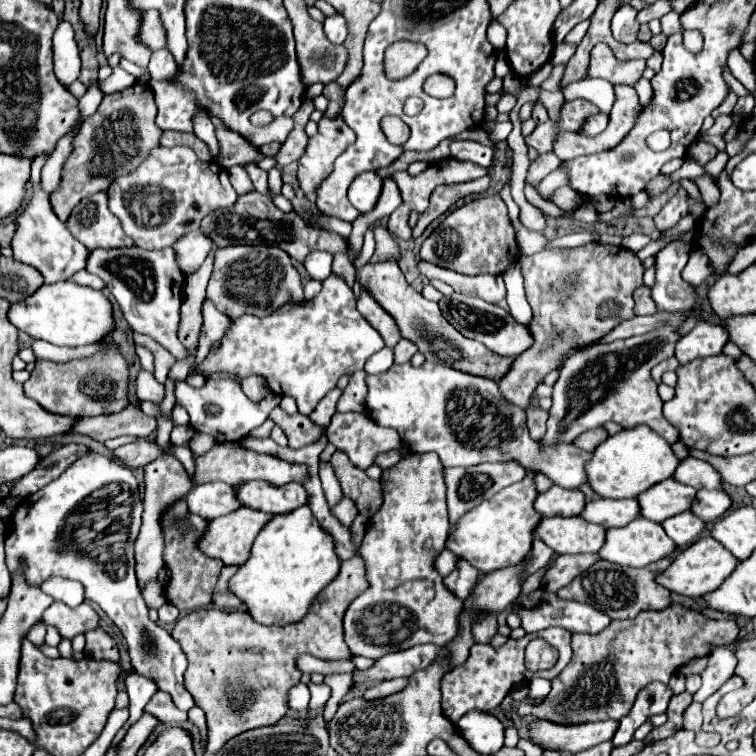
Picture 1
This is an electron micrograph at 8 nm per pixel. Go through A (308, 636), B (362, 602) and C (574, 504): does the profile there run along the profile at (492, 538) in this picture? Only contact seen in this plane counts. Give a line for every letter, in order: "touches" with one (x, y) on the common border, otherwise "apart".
A: apart
B: touches (447, 538)
C: touches (534, 507)

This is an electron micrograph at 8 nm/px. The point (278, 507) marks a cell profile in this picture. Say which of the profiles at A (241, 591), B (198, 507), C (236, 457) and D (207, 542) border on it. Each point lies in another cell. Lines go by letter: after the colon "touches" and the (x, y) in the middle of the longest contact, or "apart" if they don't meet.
A: touches (290, 511)
B: touches (235, 496)
C: touches (268, 481)
D: touches (257, 509)

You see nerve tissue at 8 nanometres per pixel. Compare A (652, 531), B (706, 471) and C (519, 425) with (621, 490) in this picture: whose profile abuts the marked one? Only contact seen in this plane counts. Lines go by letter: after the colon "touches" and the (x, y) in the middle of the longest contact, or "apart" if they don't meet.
A: apart
B: touches (675, 468)
C: touches (584, 468)

